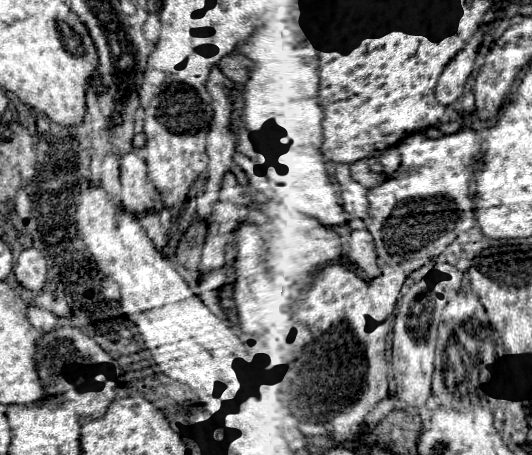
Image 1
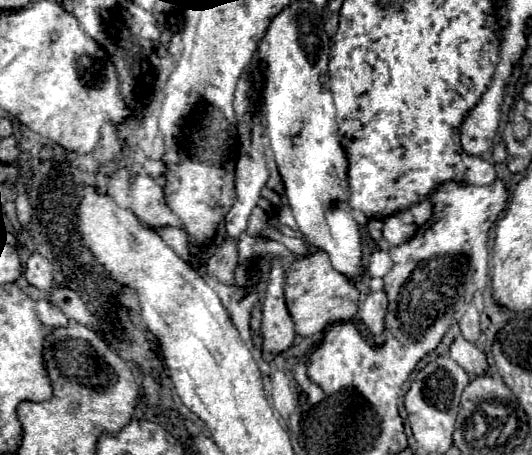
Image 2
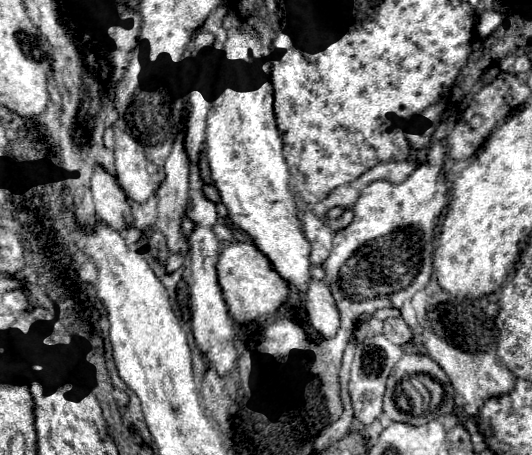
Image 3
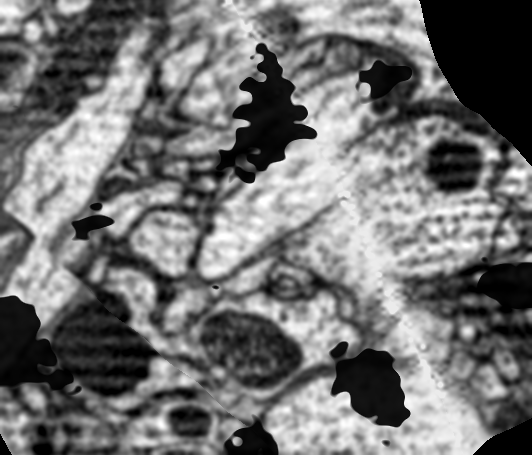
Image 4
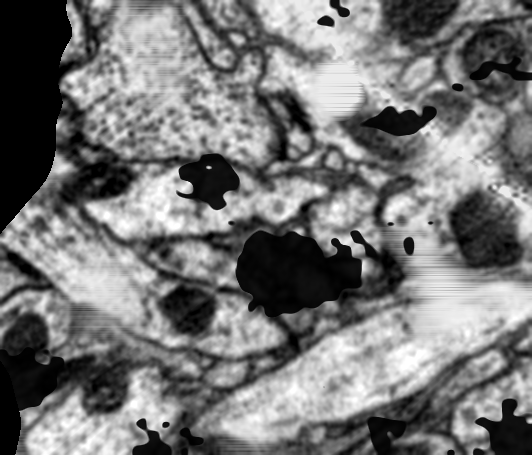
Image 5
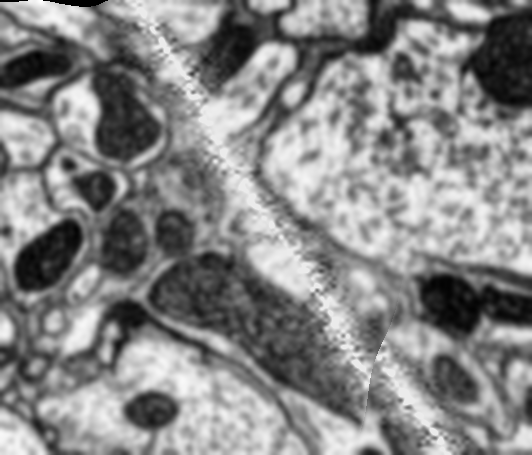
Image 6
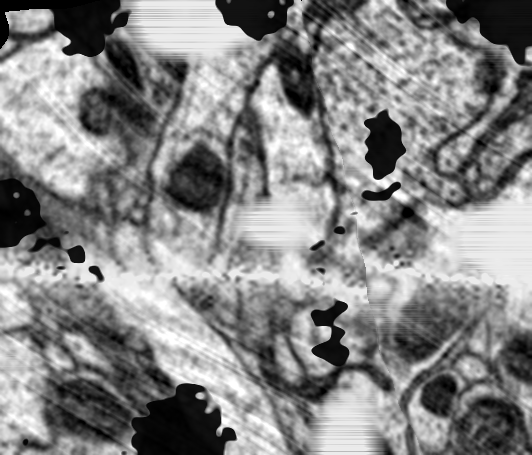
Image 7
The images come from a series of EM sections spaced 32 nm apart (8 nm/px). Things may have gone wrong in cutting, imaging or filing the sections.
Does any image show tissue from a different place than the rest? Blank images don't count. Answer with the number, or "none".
6

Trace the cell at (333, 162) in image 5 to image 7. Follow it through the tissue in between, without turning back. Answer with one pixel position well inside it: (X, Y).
(378, 291)

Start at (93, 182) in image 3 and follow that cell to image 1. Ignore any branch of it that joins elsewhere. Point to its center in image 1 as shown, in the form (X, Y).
(135, 192)

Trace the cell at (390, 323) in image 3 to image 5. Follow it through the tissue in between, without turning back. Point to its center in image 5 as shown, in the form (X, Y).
(423, 67)

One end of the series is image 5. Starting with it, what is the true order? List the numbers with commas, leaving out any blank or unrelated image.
5, 7, 2, 1, 4, 3

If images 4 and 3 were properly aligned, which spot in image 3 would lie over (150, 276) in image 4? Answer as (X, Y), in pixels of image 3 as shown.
(277, 316)

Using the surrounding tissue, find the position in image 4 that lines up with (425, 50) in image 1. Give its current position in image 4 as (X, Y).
(396, 240)

